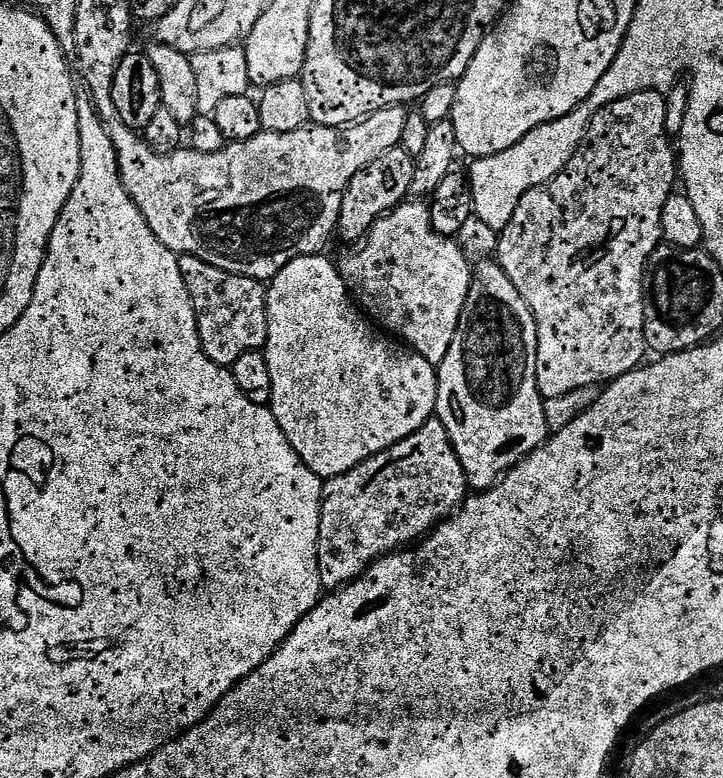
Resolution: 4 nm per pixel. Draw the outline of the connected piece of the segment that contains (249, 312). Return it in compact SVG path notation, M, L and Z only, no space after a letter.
M185 255L180 269L196 308L204 352L215 364L234 366L242 354L259 352L269 343L268 294L261 281L218 270L197 256Z

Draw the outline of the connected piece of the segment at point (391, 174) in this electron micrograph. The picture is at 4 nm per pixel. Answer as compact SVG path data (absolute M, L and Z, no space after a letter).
M407 150L387 152L382 158L378 158L365 172L360 172L348 186L344 198L344 205L340 211L338 225L339 235L344 235L348 240L356 240L367 237L371 233L377 220L393 212L409 199L408 191L418 176L418 164L414 161L413 153Z

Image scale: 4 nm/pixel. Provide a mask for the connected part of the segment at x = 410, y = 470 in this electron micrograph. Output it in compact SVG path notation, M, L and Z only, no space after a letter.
M433 418L427 420L418 431L412 436L408 436L400 444L395 444L392 448L386 449L367 460L365 464L359 464L354 471L346 473L344 476L334 476L327 481L326 495L324 497L324 509L320 515L320 535L323 543L326 545L326 554L320 557L320 583L325 589L336 590L341 586L352 583L353 580L360 579L369 568L384 556L390 556L394 552L407 549L417 542L425 539L431 533L432 529L438 524L448 519L463 505L466 499L466 475L464 468L460 464L460 457L457 456L455 448L452 446L452 437L448 435L448 427L443 419Z

